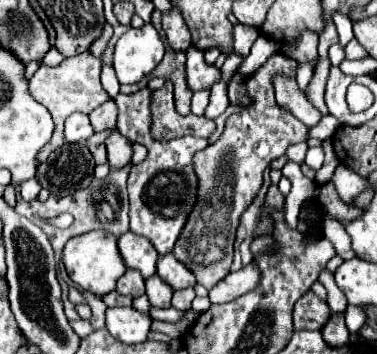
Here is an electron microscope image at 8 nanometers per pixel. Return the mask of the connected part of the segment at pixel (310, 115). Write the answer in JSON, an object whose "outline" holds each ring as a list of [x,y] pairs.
{"outline":[[[274,75],[272,77],[276,103],[290,111],[296,119],[300,119],[304,125],[314,127],[320,121],[320,111],[304,97],[304,93],[298,89],[298,83],[294,77],[288,75]]]}

